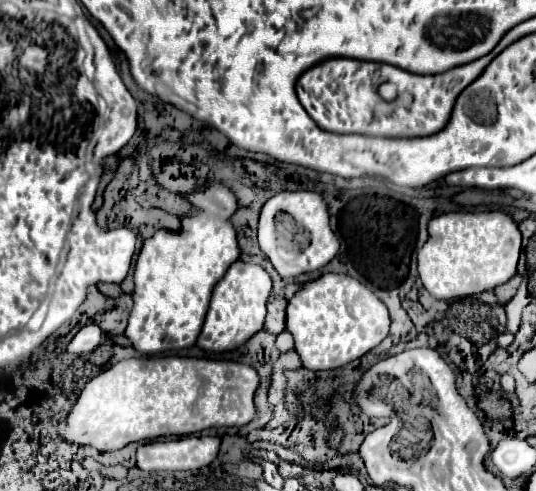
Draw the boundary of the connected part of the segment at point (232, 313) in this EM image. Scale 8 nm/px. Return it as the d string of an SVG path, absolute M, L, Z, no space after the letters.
M235 261L213 289L211 305L197 339L197 347L207 353L225 353L243 347L259 329L263 329L269 293L271 277L263 267Z

